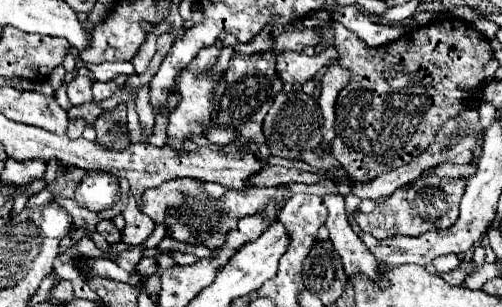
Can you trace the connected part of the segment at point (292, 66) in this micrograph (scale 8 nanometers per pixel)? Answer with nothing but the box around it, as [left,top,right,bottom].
[276,46,338,84]

